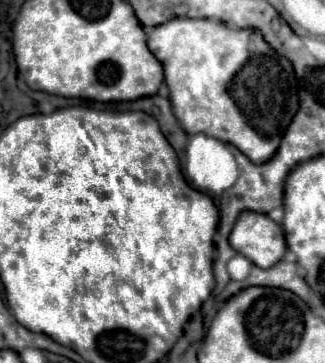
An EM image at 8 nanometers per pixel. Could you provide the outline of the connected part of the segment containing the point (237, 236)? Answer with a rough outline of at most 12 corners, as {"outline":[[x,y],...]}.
{"outline":[[242,212],[230,246],[260,268],[286,252],[282,228]]}

